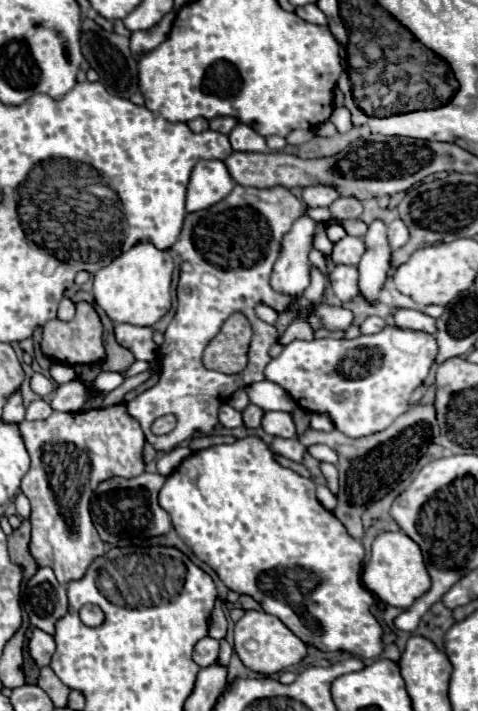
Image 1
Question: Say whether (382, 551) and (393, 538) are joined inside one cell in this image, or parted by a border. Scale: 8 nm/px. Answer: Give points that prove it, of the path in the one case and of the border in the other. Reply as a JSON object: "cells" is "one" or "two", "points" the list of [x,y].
{"cells":"one","points":[[384,543]]}

